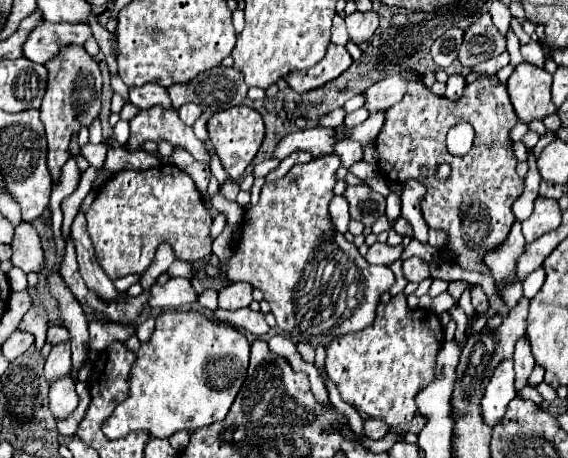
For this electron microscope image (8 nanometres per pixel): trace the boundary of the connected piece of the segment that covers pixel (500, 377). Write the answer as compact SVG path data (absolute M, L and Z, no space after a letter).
M507 359L497 367L497 371L493 373L489 387L485 389L485 395L483 395L481 411L483 411L485 425L495 427L505 417L509 401L517 395L513 379L515 379L513 359Z

